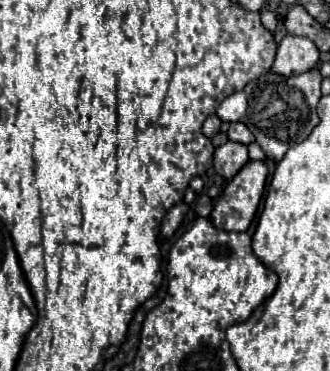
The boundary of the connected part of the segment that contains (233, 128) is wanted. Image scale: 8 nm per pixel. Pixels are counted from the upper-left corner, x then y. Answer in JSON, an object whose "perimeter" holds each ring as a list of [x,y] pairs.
{"perimeter":[[[230,123],[228,139],[230,139],[230,141],[244,143],[244,145],[250,145],[250,143],[254,141],[254,135],[248,131],[248,127],[246,127],[244,123]]]}

